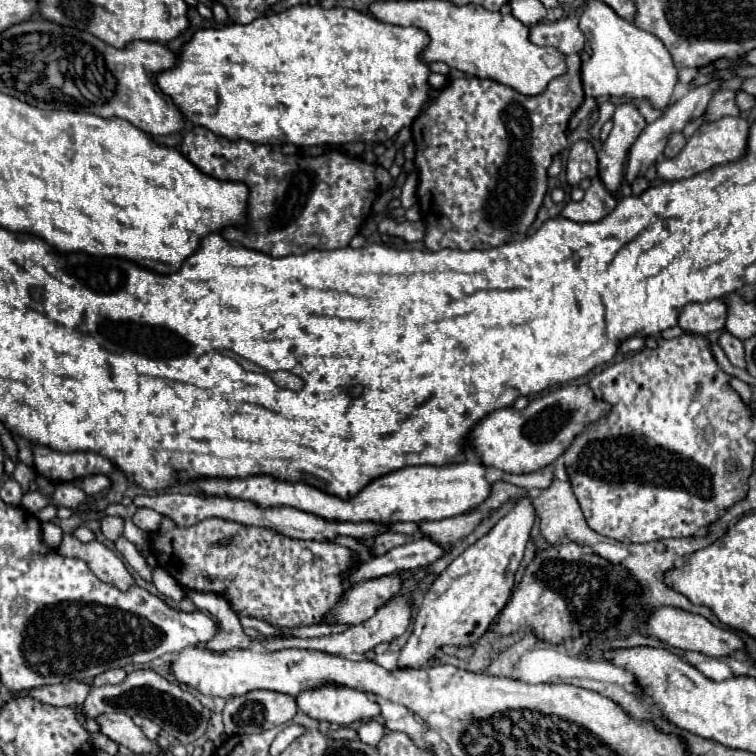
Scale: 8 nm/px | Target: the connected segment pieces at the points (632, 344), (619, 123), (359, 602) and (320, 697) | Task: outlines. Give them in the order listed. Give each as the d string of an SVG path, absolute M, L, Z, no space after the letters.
M636 336L623 341L619 349L623 354L631 354L641 350L644 344L645 337Z
M622 103L616 107L612 123L612 133L598 151L598 169L606 189L612 195L618 195L618 189L624 181L624 165L628 159L628 151L634 145L636 137L644 131L646 121L632 103Z
M396 573L350 585L344 599L332 609L324 623L364 623L368 617L372 617L372 613L376 613L380 605L384 605L384 601L388 601L388 597L394 597L400 591L402 583L404 575Z
M324 685L314 691L302 691L296 697L298 709L318 721L328 721L336 725L352 725L356 721L368 721L380 715L380 705L366 697L366 693Z

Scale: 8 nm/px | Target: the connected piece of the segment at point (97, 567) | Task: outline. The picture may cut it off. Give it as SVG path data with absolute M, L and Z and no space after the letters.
M66 533L58 547L58 553L64 557L78 557L86 561L100 581L116 585L120 591L128 591L136 583L130 571L126 569L124 561L96 539L90 543L80 543L74 535Z

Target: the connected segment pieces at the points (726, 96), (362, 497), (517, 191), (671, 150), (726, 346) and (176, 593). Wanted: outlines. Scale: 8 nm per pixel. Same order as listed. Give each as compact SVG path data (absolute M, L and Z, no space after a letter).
M722 89L720 93L716 93L706 109L706 123L712 123L712 121L718 121L720 117L726 117L726 115L732 115L732 117L738 117L740 111L734 103L734 91L728 91L728 89Z
M464 461L444 467L418 465L392 471L378 477L366 485L356 497L344 501L328 495L306 483L278 481L268 475L256 475L246 479L198 479L198 485L206 495L228 495L254 501L260 507L296 507L306 513L314 513L328 521L376 521L376 523L396 523L396 521L438 521L456 517L460 513L476 509L490 497L492 483L486 481L486 467L482 461Z
M582 7L576 9L574 17L566 17L566 19L560 19L556 23L538 23L534 27L530 27L530 39L536 43L536 45L552 45L556 47L560 53L566 55L566 63L568 63L568 71L566 75L554 79L544 93L540 95L534 95L534 97L526 97L526 95L520 95L516 93L514 89L510 87L504 87L492 79L478 79L478 77L464 77L464 79L454 79L448 83L446 89L442 89L442 93L432 99L432 103L428 105L428 109L414 121L412 125L412 139L414 139L414 145L416 145L416 157L414 157L414 163L416 163L416 169L418 169L418 203L420 203L420 211L422 211L422 221L426 225L426 235L424 235L424 245L428 251L440 251L440 249L460 249L460 251L472 251L472 249L492 249L492 247L498 247L502 243L508 243L508 241L514 241L514 239L522 239L526 235L526 231L530 229L530 225L534 223L536 219L536 213L542 205L542 199L544 199L544 193L548 189L548 175L546 175L546 169L550 167L550 161L552 161L552 155L556 153L562 153L568 145L568 139L566 139L566 127L568 127L568 119L572 117L572 113L580 107L580 103L584 101L584 93L582 93L582 81L580 81L580 57L578 53L584 49L584 33L578 25L580 21L580 13L582 13Z
M672 133L670 139L668 139L668 145L666 145L666 151L664 151L664 157L672 159L680 153L680 149L686 145L686 139L682 133Z
M722 333L720 339L718 339L720 347L724 349L726 357L730 359L730 363L734 367L740 367L740 369L746 369L746 357L744 357L744 345L740 339L732 337L730 333Z
M160 567L154 569L154 585L156 585L156 589L158 589L162 595L170 597L170 599L176 601L176 603L186 597L186 593L180 589L180 585L178 585L164 569L160 569Z

